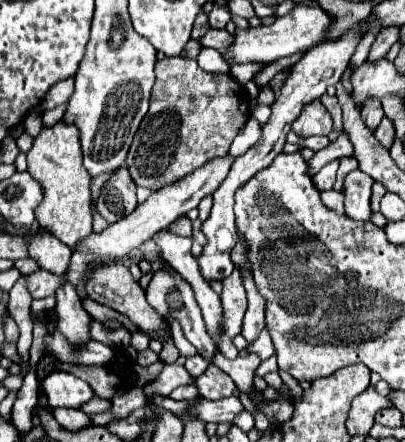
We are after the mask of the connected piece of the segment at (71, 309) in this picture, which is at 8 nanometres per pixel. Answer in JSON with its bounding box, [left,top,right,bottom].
[56,282,90,344]

